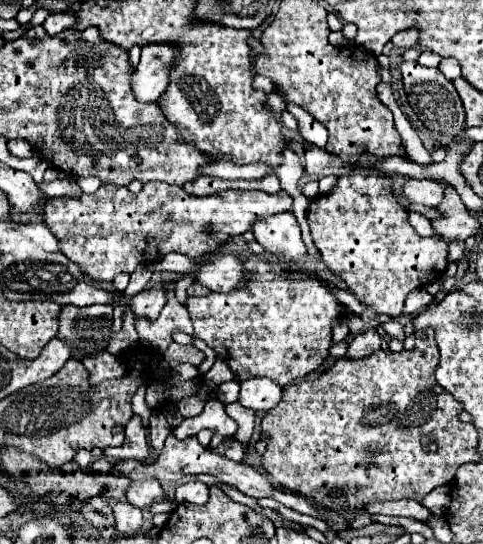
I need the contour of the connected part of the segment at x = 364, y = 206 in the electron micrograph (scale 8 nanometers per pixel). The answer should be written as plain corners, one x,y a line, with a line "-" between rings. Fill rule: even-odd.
284,148
280,156
282,162
278,166
268,166
264,162
236,166
230,160
220,160
204,166
202,174
222,180
250,180
270,174
278,176
282,190
294,198
292,212
298,218
302,240
313,261
318,264
322,254
322,260
330,272
342,278
348,284
350,292
356,294
364,306
372,308
378,314
388,314
392,318
400,316
404,300
412,290
442,278
442,272
448,264
448,242
440,236
422,238
414,232
414,228
408,224
406,210
392,196
390,182
384,180
382,172
352,168
350,176
342,176
332,194
320,194
308,202
308,198
298,190
298,180
304,174
298,156
290,148

